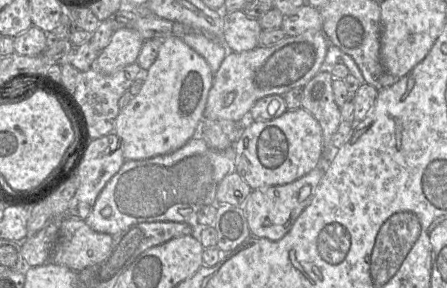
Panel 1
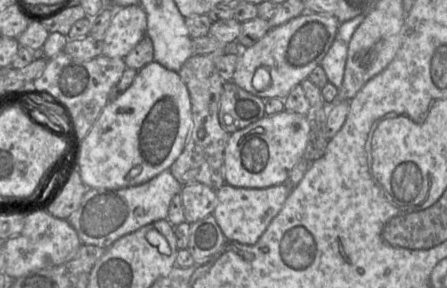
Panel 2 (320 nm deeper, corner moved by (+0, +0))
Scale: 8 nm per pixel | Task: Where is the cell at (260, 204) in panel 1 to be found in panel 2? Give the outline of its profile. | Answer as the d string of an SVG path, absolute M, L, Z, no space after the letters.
M226 183L216 191L218 203L213 216L229 242L254 244L281 211L292 189L287 184L267 188L242 188Z

